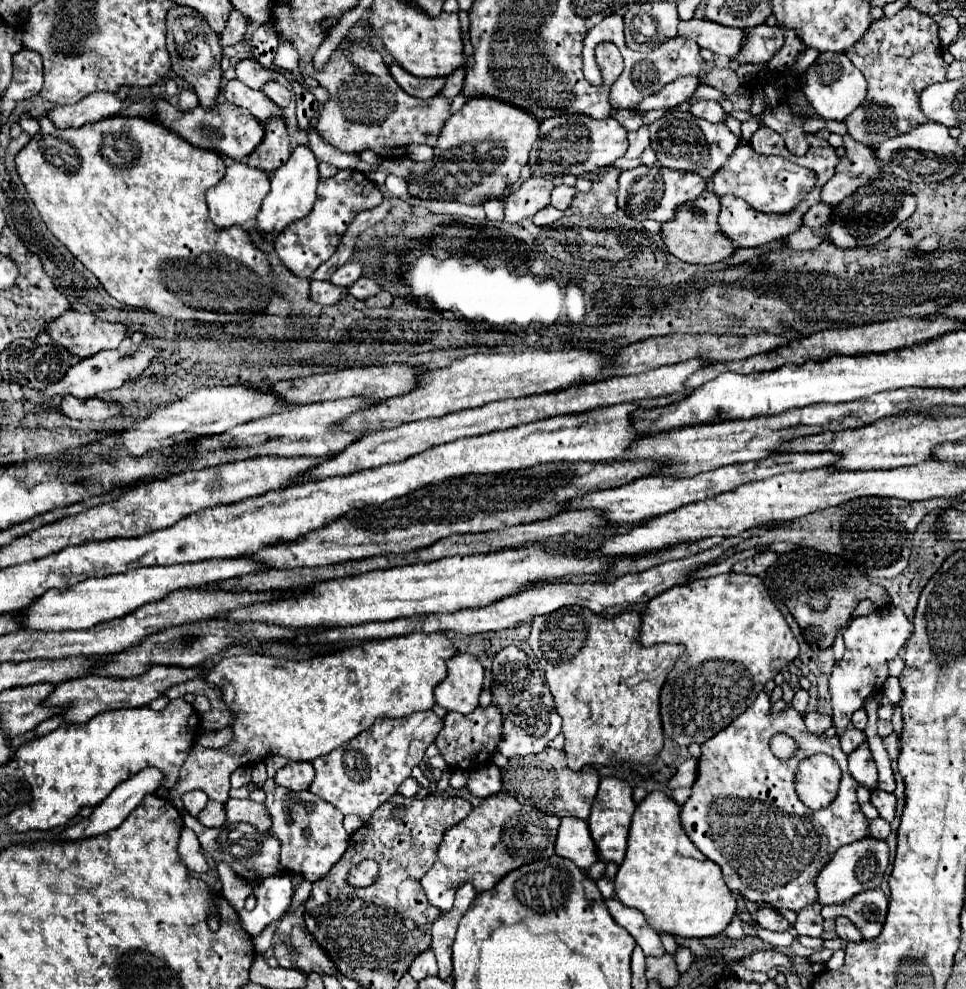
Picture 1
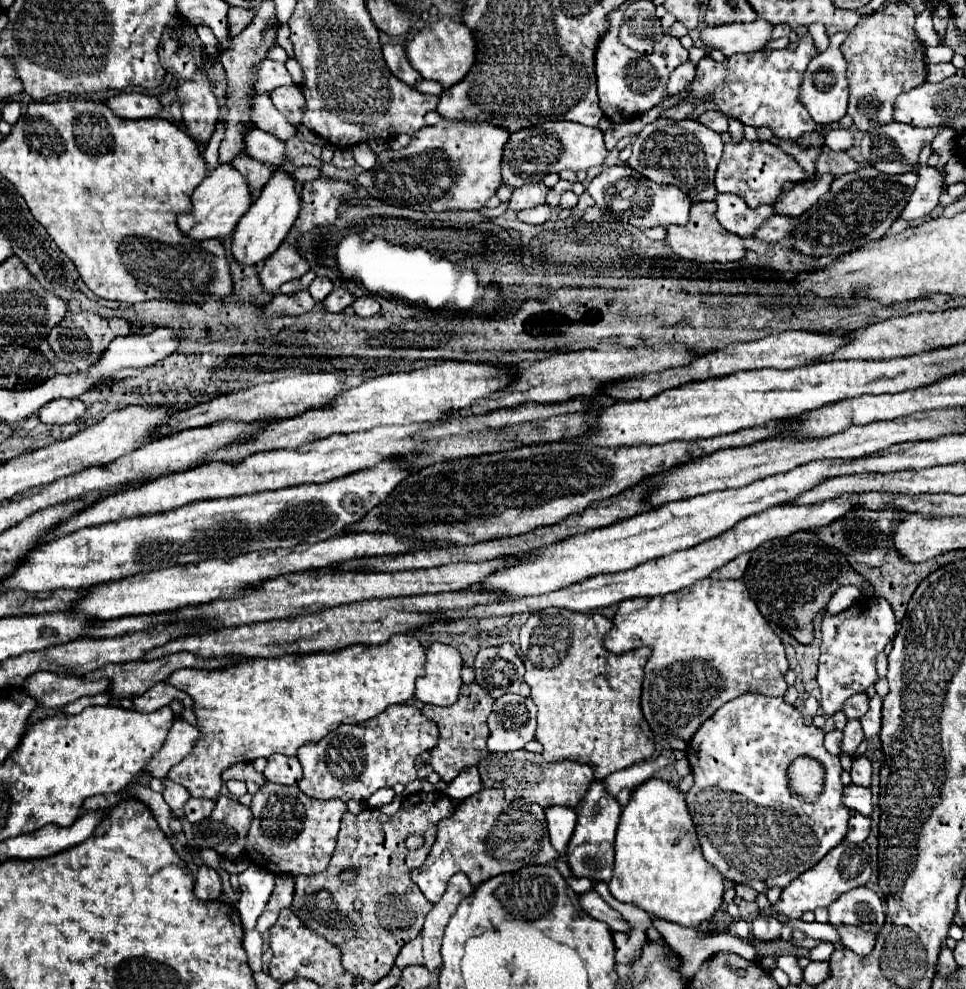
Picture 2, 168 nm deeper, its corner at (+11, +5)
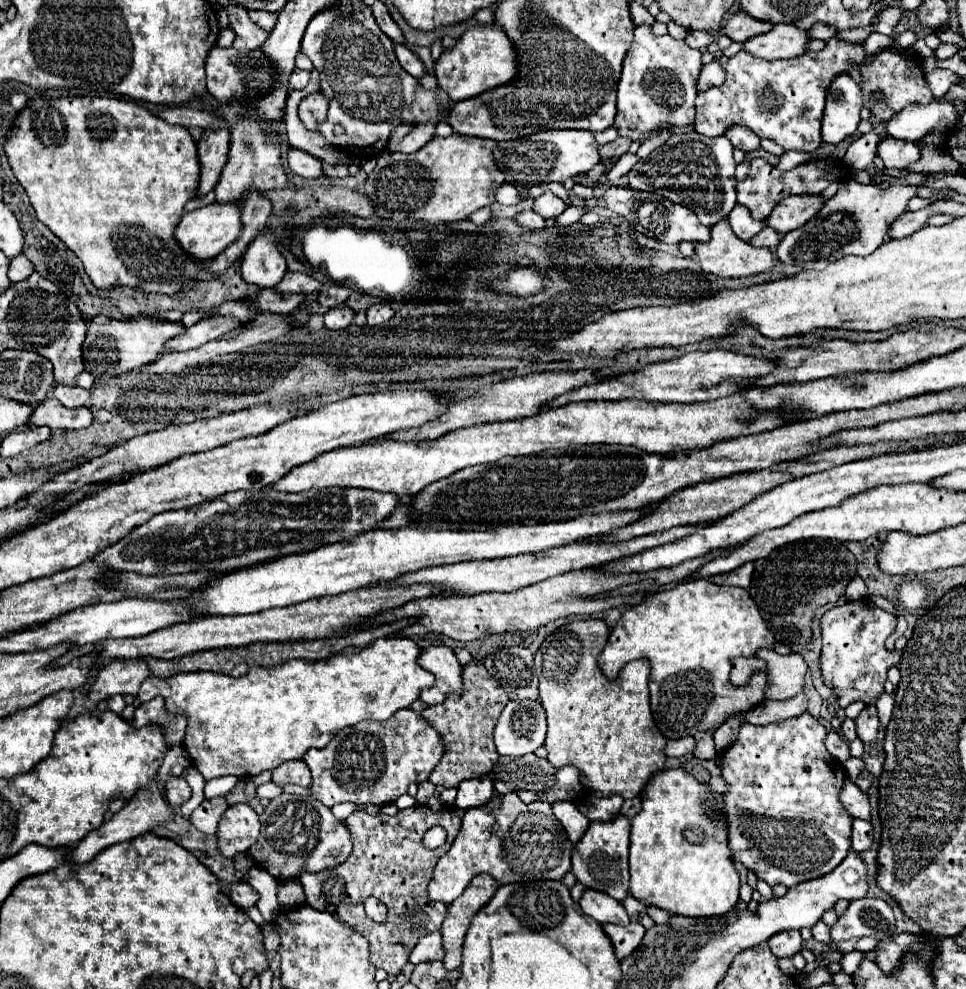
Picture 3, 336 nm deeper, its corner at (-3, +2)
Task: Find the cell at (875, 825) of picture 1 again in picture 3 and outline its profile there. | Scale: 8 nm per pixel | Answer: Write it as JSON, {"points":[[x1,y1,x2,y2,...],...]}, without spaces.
{"points":[[852,820,852,848,856,852,868,850,868,846,872,844,872,824,864,822,864,820]]}

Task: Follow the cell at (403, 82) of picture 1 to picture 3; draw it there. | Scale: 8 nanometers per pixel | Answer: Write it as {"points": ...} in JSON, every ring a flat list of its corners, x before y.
{"points":[[396,44,394,52,396,52,396,58,398,58,400,66,402,66,408,74,412,74,414,78,422,78,422,76,424,76,424,64,420,62,420,58,418,58,410,48,406,48,404,44]]}

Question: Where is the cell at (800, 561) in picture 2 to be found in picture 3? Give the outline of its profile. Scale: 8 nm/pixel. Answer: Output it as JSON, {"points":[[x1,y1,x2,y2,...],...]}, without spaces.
{"points":[[802,540,776,548,770,556,754,562,748,594,756,602,776,642,806,644,812,638,810,622,818,606,836,604,848,582,856,576,854,554,838,540]]}

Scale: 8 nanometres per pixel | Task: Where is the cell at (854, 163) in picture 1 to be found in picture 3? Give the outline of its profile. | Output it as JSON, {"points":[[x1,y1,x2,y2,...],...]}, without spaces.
{"points":[[788,196,772,210,766,226,774,228,778,234,786,234,804,226,822,204,820,196]]}

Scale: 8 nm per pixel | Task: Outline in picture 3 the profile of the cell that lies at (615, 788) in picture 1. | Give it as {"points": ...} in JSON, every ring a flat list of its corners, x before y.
{"points":[[618,814,610,822,592,822,586,834,572,850,572,874,586,888,604,892,618,902,628,896,628,840,630,840,630,820]]}

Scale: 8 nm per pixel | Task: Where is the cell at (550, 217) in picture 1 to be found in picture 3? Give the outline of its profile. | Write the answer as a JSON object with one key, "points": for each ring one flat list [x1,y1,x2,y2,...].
{"points":[[524,210,520,212,516,218,514,218,520,226,524,226,526,230,534,232,534,230,540,230,544,226,544,218,542,216,536,216,534,210]]}

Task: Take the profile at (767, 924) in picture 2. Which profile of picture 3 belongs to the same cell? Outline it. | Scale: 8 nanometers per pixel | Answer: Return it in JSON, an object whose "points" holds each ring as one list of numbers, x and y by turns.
{"points":[[778,932,776,936,772,936,772,940,768,940,768,946,778,958,792,958,800,952,802,938,800,932]]}

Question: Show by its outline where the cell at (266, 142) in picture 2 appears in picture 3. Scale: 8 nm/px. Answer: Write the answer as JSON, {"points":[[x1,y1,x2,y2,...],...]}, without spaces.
{"points":[[290,148,288,152,288,164,290,170,302,178,318,178,322,176,322,162,314,156,308,156,296,148]]}

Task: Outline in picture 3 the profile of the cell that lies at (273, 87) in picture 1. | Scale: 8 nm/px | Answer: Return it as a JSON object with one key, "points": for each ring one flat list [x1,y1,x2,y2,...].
{"points":[[322,92,310,94,300,102,300,122,308,130,316,130,324,120,326,120,326,110,328,110,328,100]]}

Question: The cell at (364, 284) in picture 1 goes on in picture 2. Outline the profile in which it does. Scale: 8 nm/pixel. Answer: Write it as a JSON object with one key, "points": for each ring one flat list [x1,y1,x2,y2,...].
{"points":[[338,287,338,289,334,289,322,303,324,303,326,311,342,311,344,307,352,305,352,301,354,301,354,295,352,295,348,289]]}

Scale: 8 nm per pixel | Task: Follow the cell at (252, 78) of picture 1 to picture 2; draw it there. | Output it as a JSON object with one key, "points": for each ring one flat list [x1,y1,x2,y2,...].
{"points":[[264,59,254,71,254,91,256,93,270,93,280,85,292,85,292,77,282,63]]}

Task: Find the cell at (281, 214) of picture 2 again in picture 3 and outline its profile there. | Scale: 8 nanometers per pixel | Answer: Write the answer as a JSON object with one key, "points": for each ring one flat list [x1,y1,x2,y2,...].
{"points":[[274,234,258,236,242,256,240,272,244,282,256,288,274,288,286,274,286,260,274,244]]}

